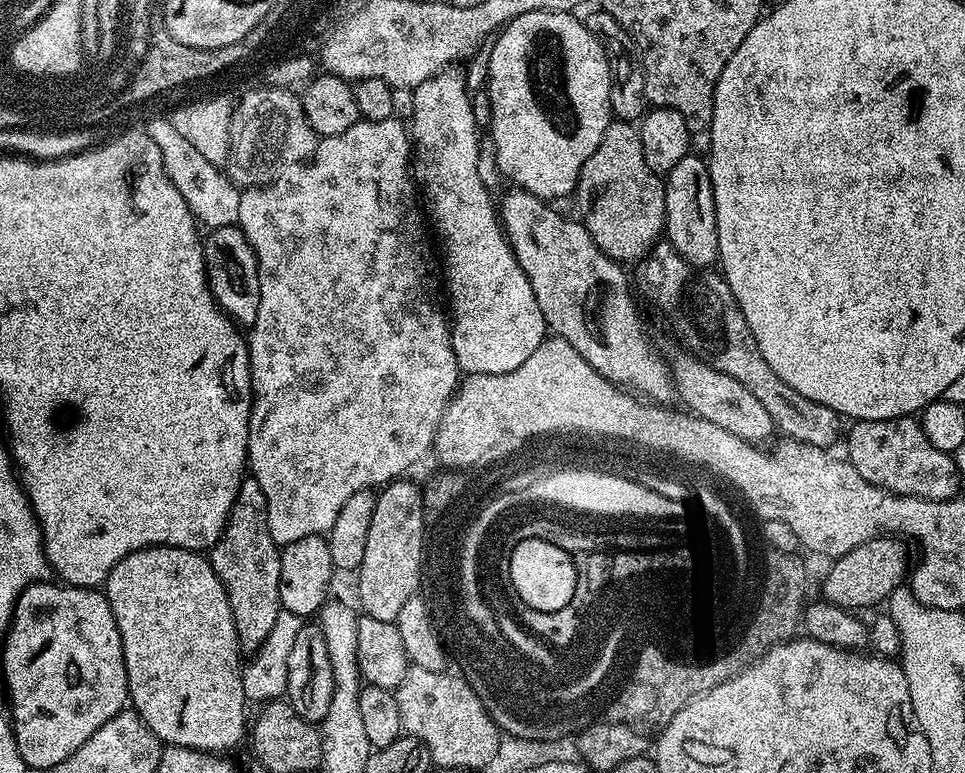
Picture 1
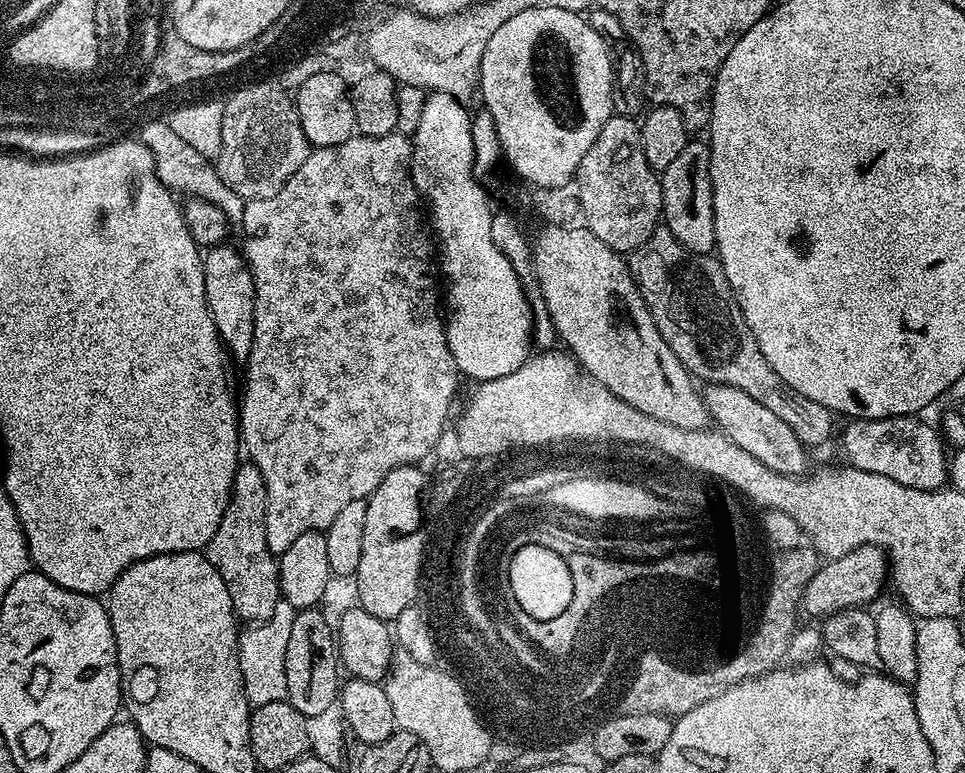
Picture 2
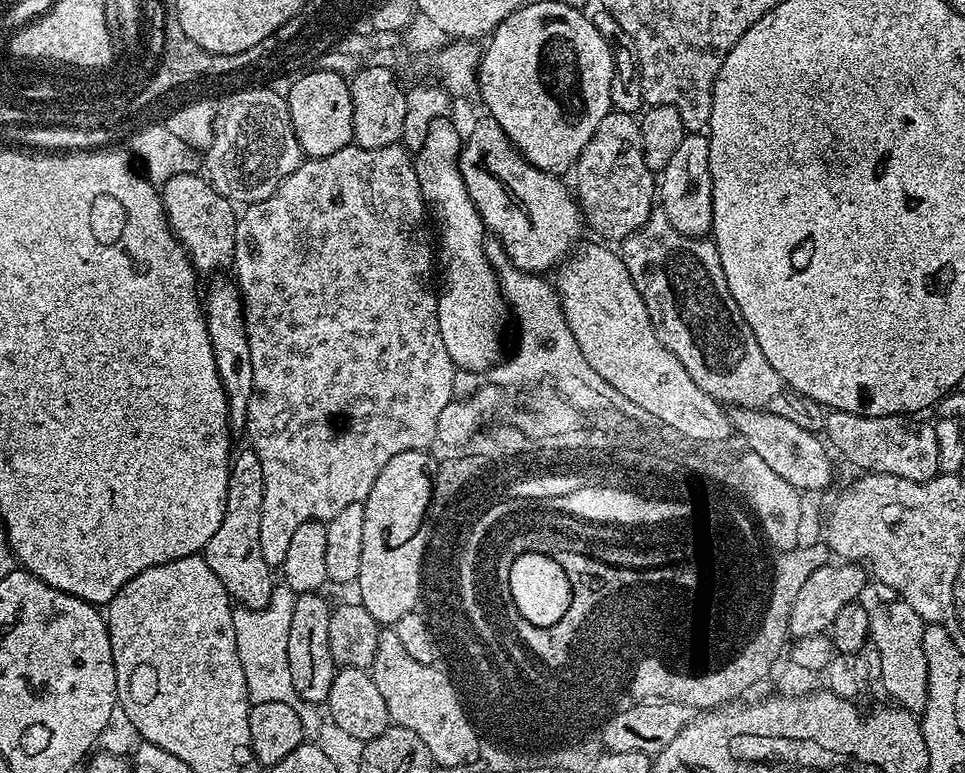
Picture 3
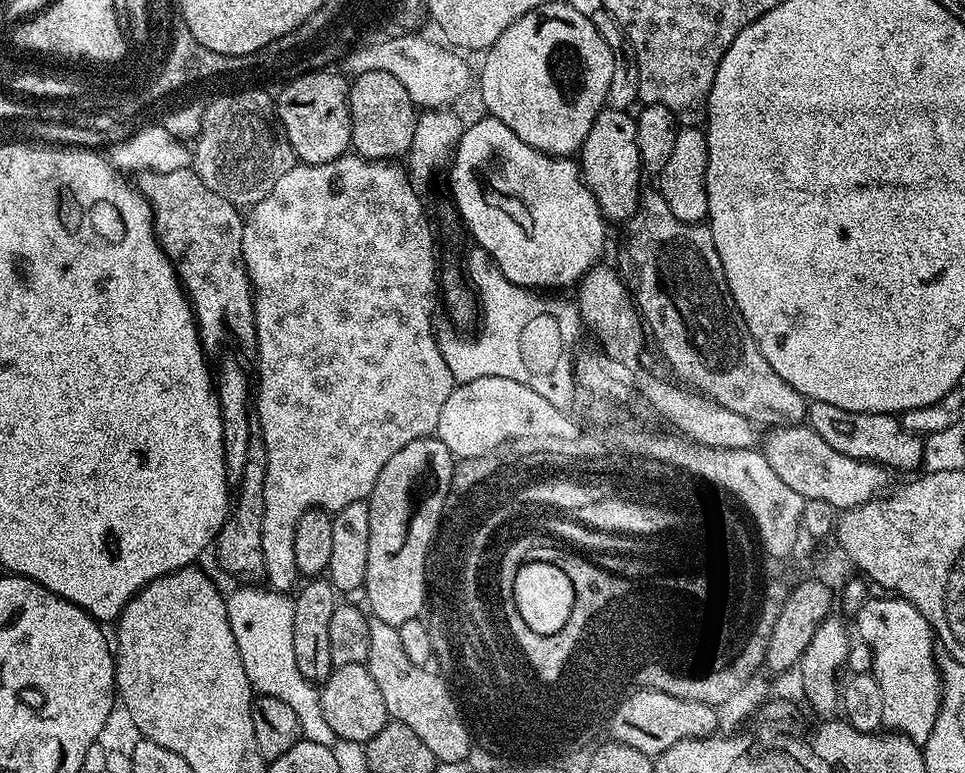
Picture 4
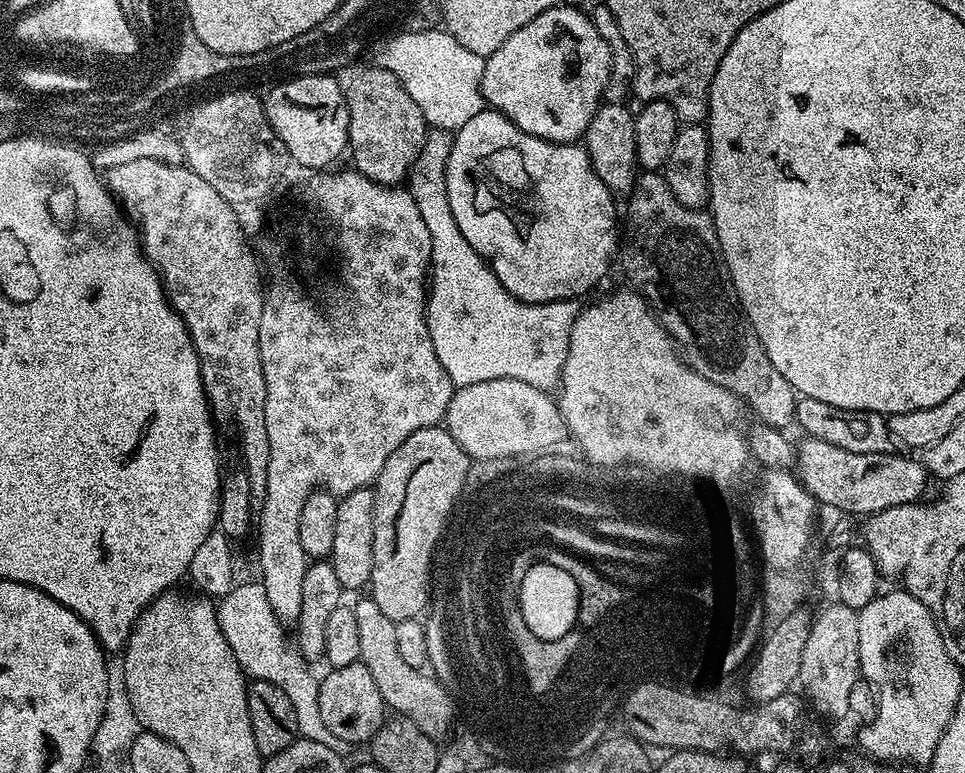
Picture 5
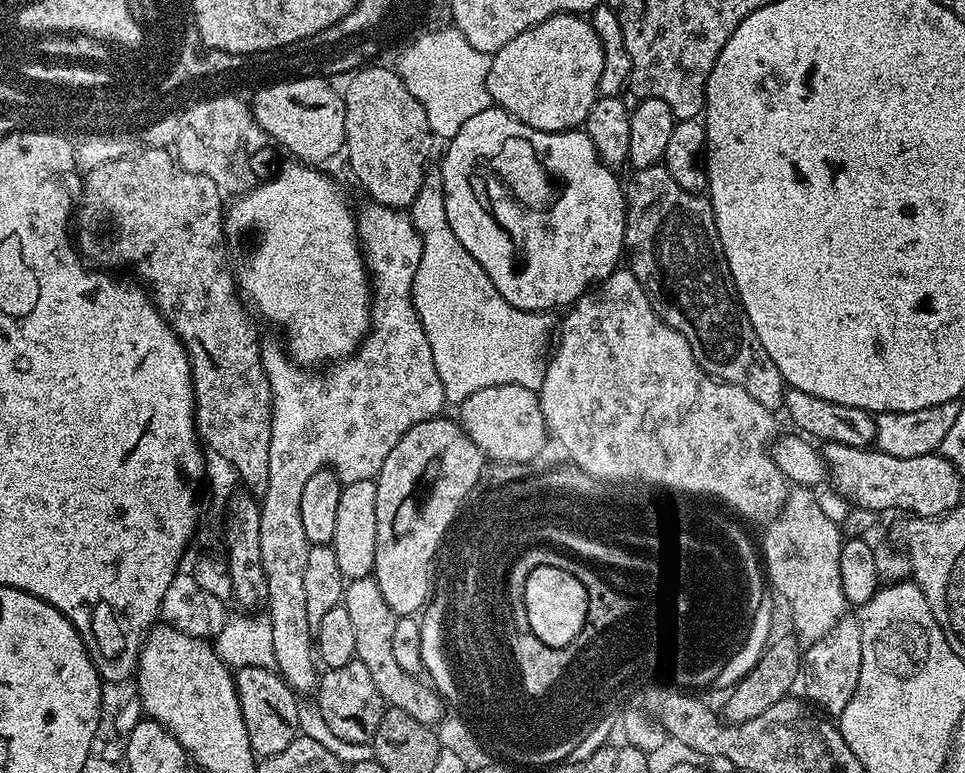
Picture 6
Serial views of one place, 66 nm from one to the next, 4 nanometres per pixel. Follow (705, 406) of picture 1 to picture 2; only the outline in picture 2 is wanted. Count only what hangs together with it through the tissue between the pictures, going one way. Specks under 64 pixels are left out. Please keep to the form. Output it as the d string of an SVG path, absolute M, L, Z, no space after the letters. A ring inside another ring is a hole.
M708 384L705 389L702 395L711 423L723 432L730 442L746 450L750 458L762 462L762 466L783 476L799 478L809 471L809 449L798 438L798 434L794 434L794 430L790 430L790 426L786 426L782 418L777 418L771 410L766 410L762 402L750 398L746 390L738 390L734 386Z

